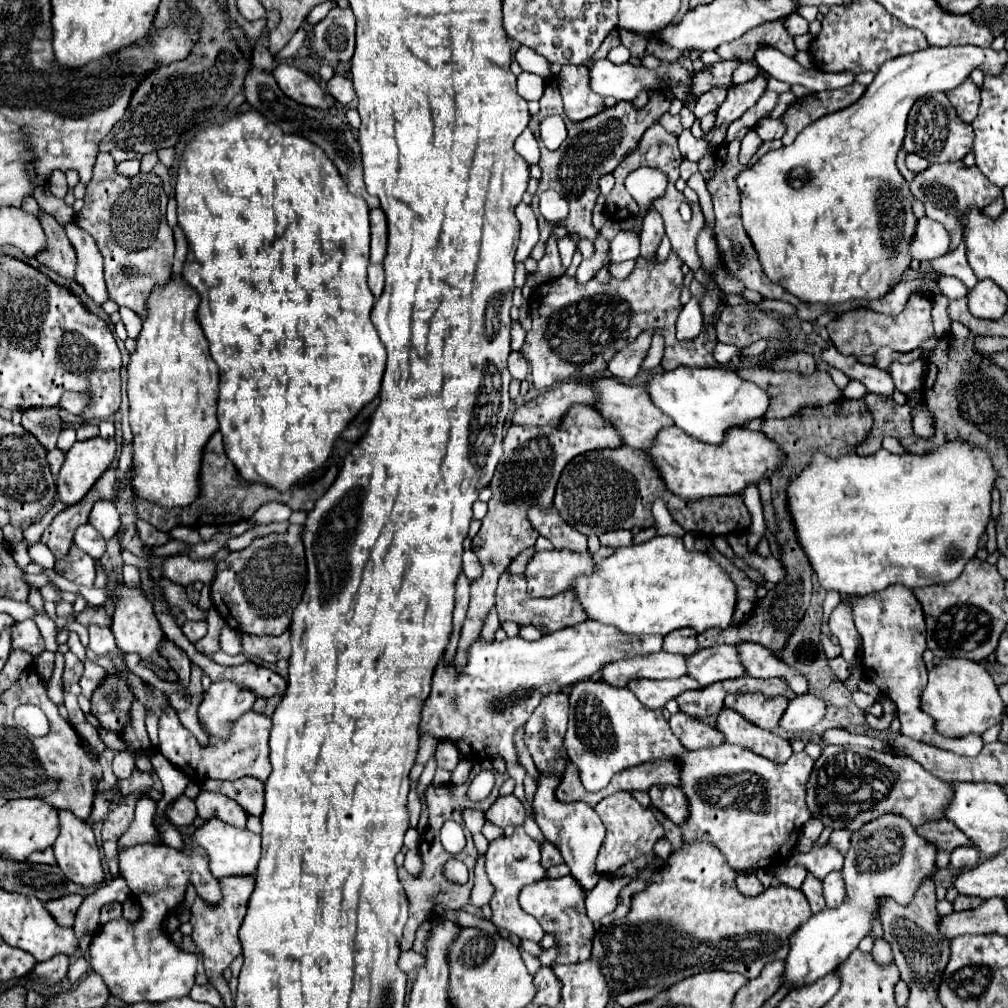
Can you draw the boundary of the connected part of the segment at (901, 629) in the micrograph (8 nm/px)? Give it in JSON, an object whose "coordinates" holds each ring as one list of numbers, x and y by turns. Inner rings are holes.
{"coordinates":[[895,584,881,592,859,596,853,602,853,618,861,634,861,664,865,678,875,682,879,690,895,702,897,718,901,720,901,734,961,756,977,756,983,748,981,736,969,734,957,740,945,738,935,730,933,720,919,708,919,698,927,684,927,668,923,664,923,652,927,644,923,608,919,600,915,600,913,590,903,588,903,584]]}

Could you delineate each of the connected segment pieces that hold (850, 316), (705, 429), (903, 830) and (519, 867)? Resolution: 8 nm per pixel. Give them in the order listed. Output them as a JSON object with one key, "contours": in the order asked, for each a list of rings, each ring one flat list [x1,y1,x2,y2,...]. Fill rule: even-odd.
{"contours":[[[915,294,899,316,885,316,871,310,853,310,839,316,839,320,831,322,827,326,827,332,841,354,865,356,865,354,875,354,881,346,889,346,899,354,907,354,915,348,921,348,923,342,933,336,931,298,927,294]],[[679,366,671,372,653,374,645,386,653,404,663,410,675,426,683,428,689,436,709,444,723,444,731,428,741,428,745,422,765,418,771,396,757,384,743,380,729,368,687,368]],[[879,816,871,824,863,824,859,832,851,834,851,846,845,854,845,864,841,870,847,900,839,908,825,908,811,916,793,936,791,936,791,952,785,960,785,978,783,984,795,984,797,988,807,986,825,974,833,972,839,964,847,960,847,956,859,946,859,942,871,934,873,922,879,920,879,906,883,898,891,898,897,904,907,906,911,896,915,896,915,888,925,878,931,878,937,872,935,866,935,844,927,844,909,820,903,816],[891,828,899,832,901,848,889,846,889,840,881,836,879,830]],[[521,826,515,828,511,836,499,836,493,842,489,842,489,850,485,854,485,870,487,870,491,884,495,886,495,894,489,902,489,906,493,910,491,922,497,928,517,934,519,938,529,938,535,942,539,942,545,932,533,916,523,912,523,908,517,902,517,896,525,884,533,884,533,882,545,878,545,868,539,862,541,862,541,848,535,840,531,840,525,834,525,830]]]}

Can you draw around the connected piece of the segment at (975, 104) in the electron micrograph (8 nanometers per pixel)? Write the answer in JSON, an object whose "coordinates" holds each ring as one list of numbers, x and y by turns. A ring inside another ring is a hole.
{"coordinates":[[967,78,961,86,957,86,955,90,949,91,946,95,957,108,957,114,961,120,965,120,965,122,975,120,977,108,979,108,979,88,975,88,971,78]]}

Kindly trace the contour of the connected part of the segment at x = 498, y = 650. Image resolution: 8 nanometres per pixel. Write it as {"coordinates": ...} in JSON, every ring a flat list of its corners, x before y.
{"coordinates":[[595,620,545,634,535,642,523,638,507,638,503,642,475,640,467,652,467,666,457,674,455,666,439,662,431,696,421,712,421,734,429,732,439,740,451,740,465,758,483,760,501,754,507,762,507,774,515,778,515,796,525,804,527,816,533,816,523,792,525,770,517,762,513,734,525,724,541,698,549,692,569,688,571,684,599,676,603,664,631,656,647,656,659,652,663,636,629,636]]}

